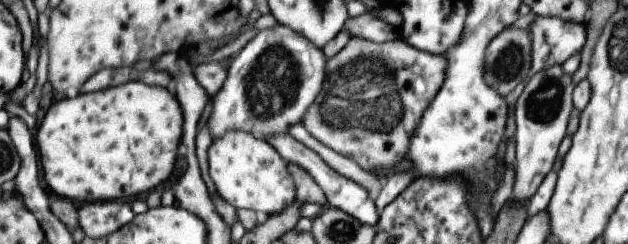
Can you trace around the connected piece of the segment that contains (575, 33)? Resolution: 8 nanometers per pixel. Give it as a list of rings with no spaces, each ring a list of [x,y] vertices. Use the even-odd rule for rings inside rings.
[[[533,16],[527,32],[531,36],[528,73],[531,76],[579,54],[586,39],[584,23],[569,22],[555,16]]]

